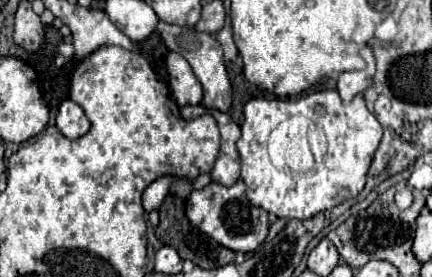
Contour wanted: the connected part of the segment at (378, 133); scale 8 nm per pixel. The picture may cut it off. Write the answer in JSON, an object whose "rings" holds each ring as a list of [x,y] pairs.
{"rings":[[[370,47],[362,49],[362,57],[366,61],[364,69],[333,75],[338,76],[337,91],[326,89],[296,99],[250,99],[246,103],[238,153],[241,159],[240,178],[246,183],[246,195],[254,207],[262,207],[270,215],[284,219],[310,219],[320,211],[356,197],[364,189],[368,167],[382,139],[382,127],[376,115],[368,111],[364,97],[358,95],[372,85],[376,71],[376,59]]]}

